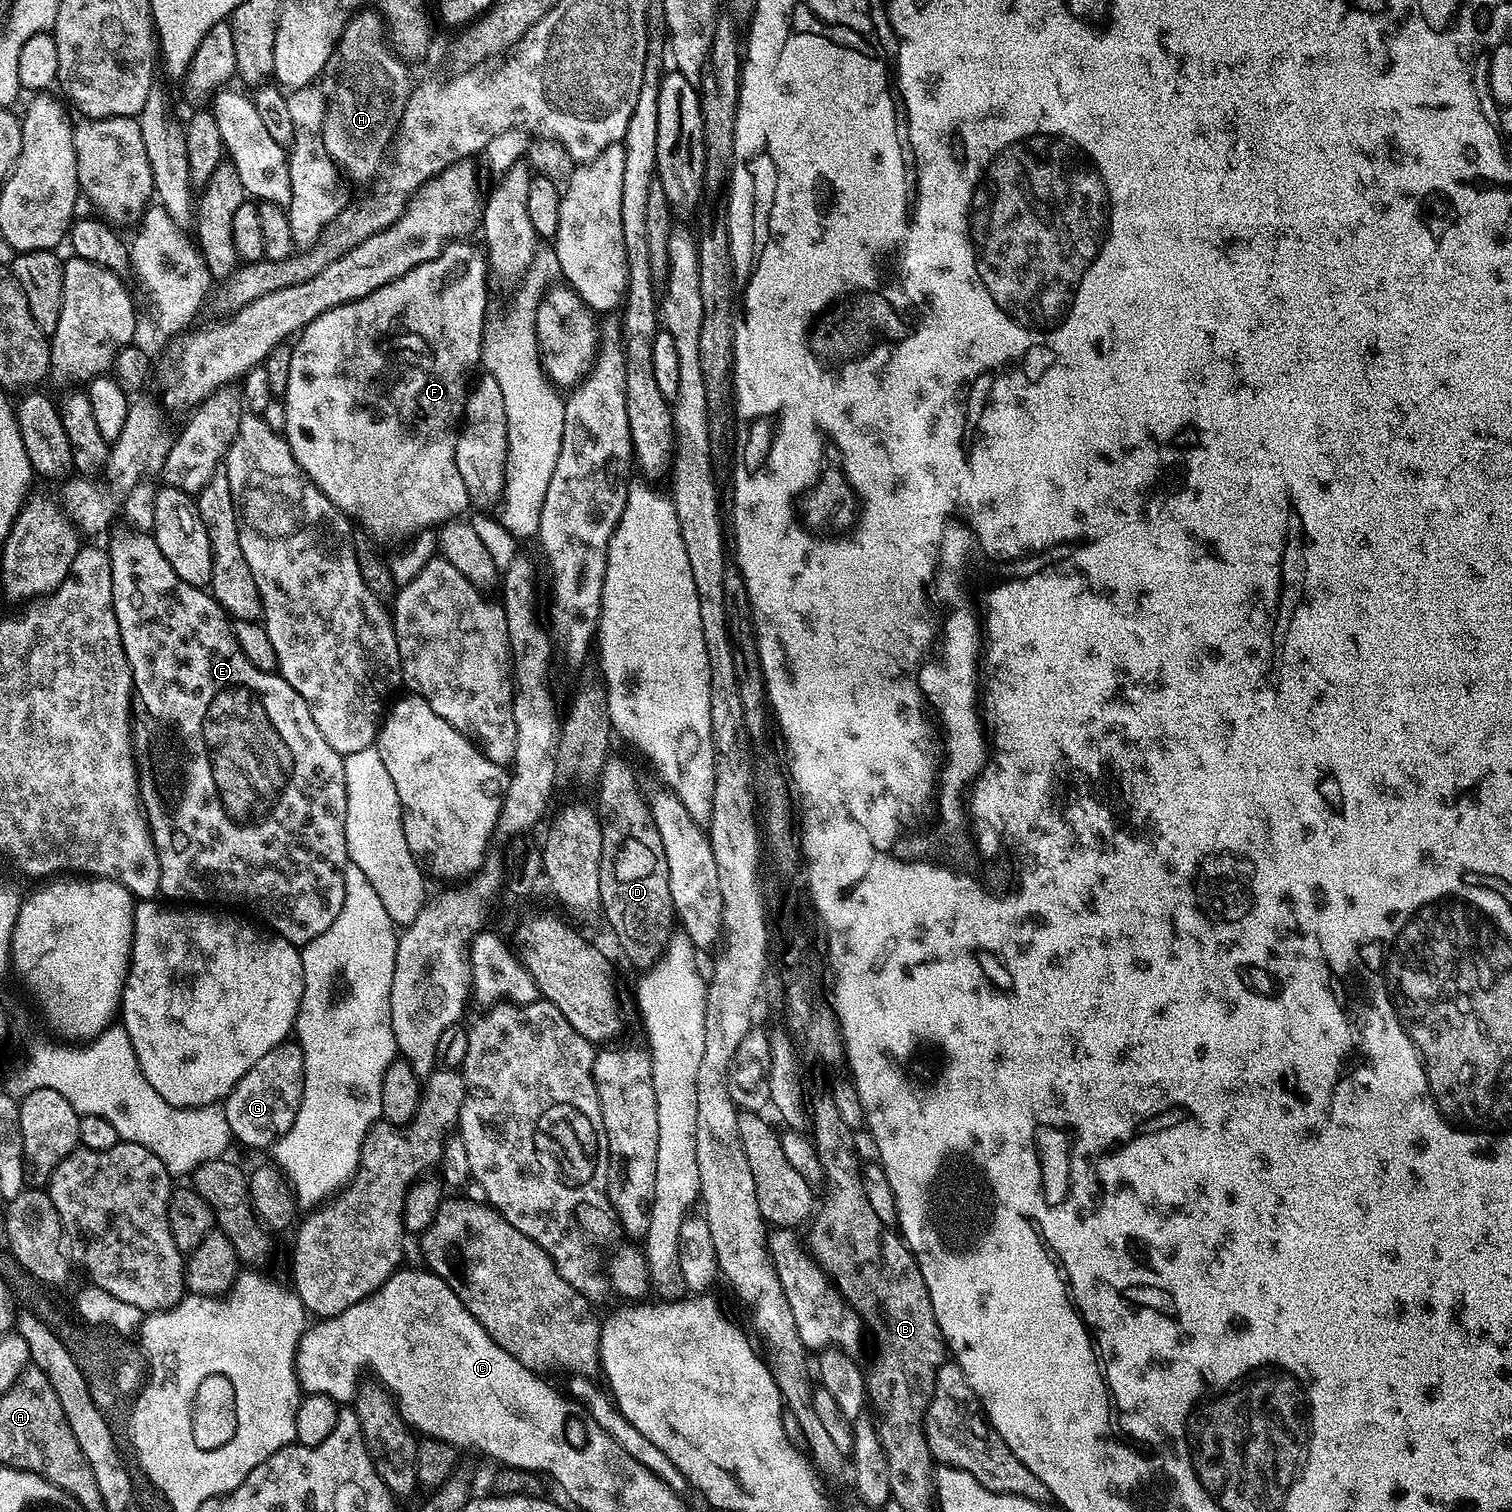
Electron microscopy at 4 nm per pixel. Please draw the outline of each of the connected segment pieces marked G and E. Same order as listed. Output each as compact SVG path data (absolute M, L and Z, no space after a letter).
M295 1042L279 1044L270 1054L265 1054L242 1074L240 1081L234 1086L227 1100L223 1101L222 1107L226 1114L226 1122L230 1122L230 1130L237 1141L241 1140L248 1148L271 1149L277 1140L281 1140L294 1126L294 1118L298 1114L298 1106L304 1097L304 1055L300 1045Z
M131 526L123 527L113 527L111 529L110 535L107 537L107 540L109 540L108 544L106 543L106 551L108 561L112 567L114 614L118 618L118 630L122 634L122 650L126 650L126 662L132 671L134 687L132 743L136 753L136 766L140 778L140 802L143 804L144 814L148 818L148 828L152 831L152 841L156 847L158 862L162 870L160 896L172 902L208 902L204 900L221 900L224 904L241 904L242 907L249 908L252 912L257 912L269 924L267 927L275 935L286 938L291 944L297 946L309 944L311 940L318 938L318 934L322 934L322 930L326 930L330 926L330 922L334 922L334 918L338 918L338 910L342 910L342 902L344 901L344 868L350 863L348 859L348 847L346 846L346 770L344 769L344 757L334 750L334 746L330 746L330 742L326 742L326 738L322 738L322 730L318 730L318 726L310 714L310 706L304 701L302 694L298 694L298 690L294 690L294 686L290 686L290 682L286 682L276 672L258 670L251 664L250 659L246 658L246 654L243 653L239 642L235 638L233 621L230 619L228 613L224 611L224 607L213 598L211 591L203 588L195 588L191 584L182 581L181 578L178 578L178 574L174 572L173 567L170 566L165 555L158 548L158 542L155 541L152 534Z

